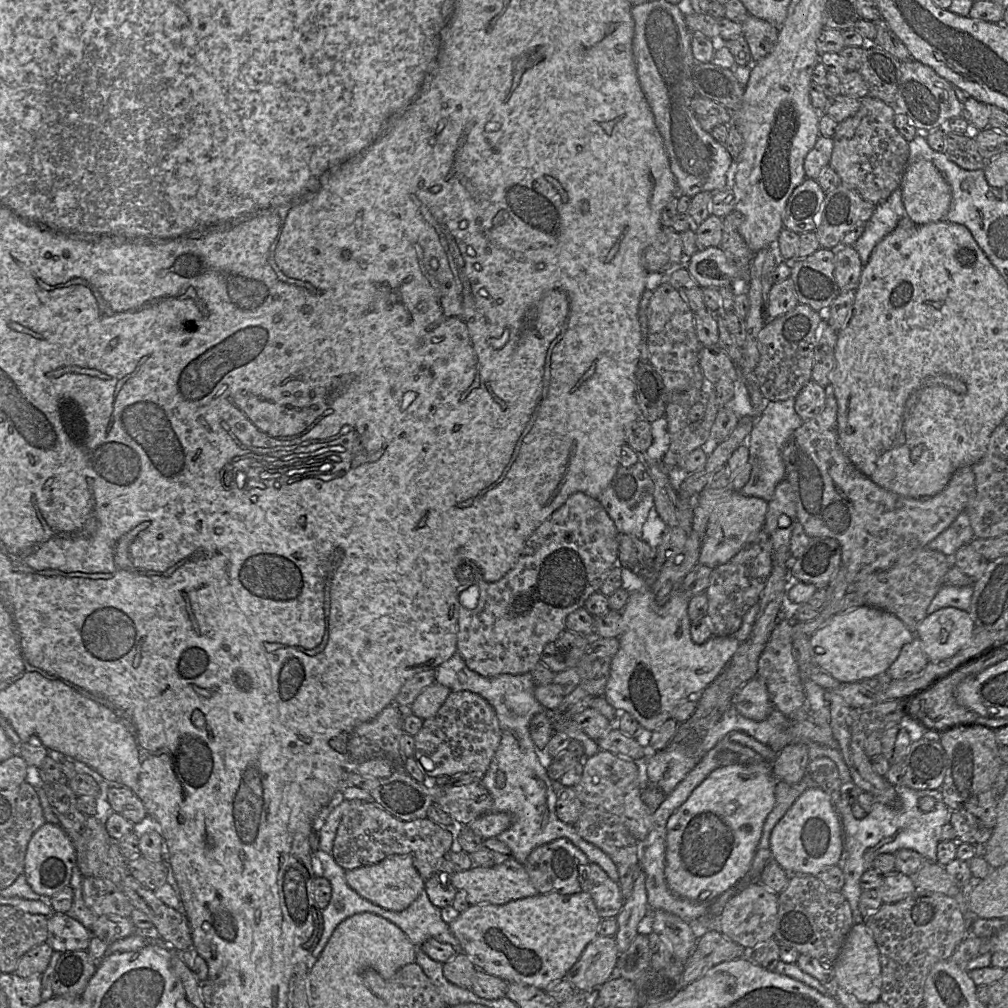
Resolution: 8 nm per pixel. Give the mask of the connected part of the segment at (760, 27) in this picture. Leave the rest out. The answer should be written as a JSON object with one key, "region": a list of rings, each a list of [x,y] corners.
{"region":[[[749,15],[742,23],[742,32],[752,60],[757,62],[774,49],[779,29],[766,20]]]}

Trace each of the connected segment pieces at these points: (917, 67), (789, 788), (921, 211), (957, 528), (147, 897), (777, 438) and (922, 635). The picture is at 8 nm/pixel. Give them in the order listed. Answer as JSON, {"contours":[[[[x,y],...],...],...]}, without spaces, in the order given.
{"contours":[[[[912,58],[901,63],[901,78],[894,106],[896,111],[909,117],[918,134],[925,139],[928,132],[944,129],[949,119],[965,115],[965,108],[957,99],[952,84],[940,77],[931,67]]],[[[808,773],[795,784],[777,781],[775,787],[775,804],[764,822],[762,836],[758,845],[759,848],[770,849],[770,836],[774,826],[805,790],[815,787],[819,786]]],[[[919,159],[909,163],[899,189],[906,215],[914,224],[946,220],[951,188],[932,162]]],[[[962,512],[945,531],[939,534],[925,548],[938,551],[952,558],[958,549],[969,544],[972,539],[974,539],[974,532],[970,519],[966,512]]],[[[131,874],[123,879],[122,890],[132,905],[150,918],[159,936],[170,947],[176,951],[194,948],[185,915],[163,903],[154,891],[142,886]]],[[[788,398],[783,401],[768,401],[761,416],[755,418],[753,430],[746,441],[750,453],[751,474],[747,484],[739,491],[741,494],[770,502],[776,486],[786,478],[782,450],[791,434],[804,423],[796,413],[794,406],[795,398]]],[[[953,607],[942,608],[926,616],[915,632],[929,662],[948,659],[972,639],[975,624],[966,611]]]]}

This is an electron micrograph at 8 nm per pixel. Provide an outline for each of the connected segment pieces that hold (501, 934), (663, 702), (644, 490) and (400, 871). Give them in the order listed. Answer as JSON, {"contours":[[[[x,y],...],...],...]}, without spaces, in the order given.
{"contours":[[[[586,891],[571,895],[550,892],[538,893],[503,905],[471,905],[448,925],[459,942],[459,950],[467,955],[478,970],[508,983],[531,985],[545,990],[554,982],[564,979],[586,946],[598,936],[601,920],[592,897]]],[[[682,582],[664,605],[656,602],[646,584],[641,590],[629,593],[621,611],[619,649],[611,661],[603,696],[618,713],[628,712],[651,732],[671,718],[678,703],[694,699],[712,683],[741,643],[734,636],[712,636],[704,644],[694,643],[690,633],[689,601]]],[[[639,461],[631,467],[619,467],[613,480],[598,499],[614,521],[618,532],[642,538],[643,526],[649,512],[655,508],[654,490],[654,482],[649,475],[649,466]]],[[[392,855],[373,865],[359,867],[345,872],[346,882],[361,897],[394,912],[408,908],[425,888],[425,880],[407,855]]]]}

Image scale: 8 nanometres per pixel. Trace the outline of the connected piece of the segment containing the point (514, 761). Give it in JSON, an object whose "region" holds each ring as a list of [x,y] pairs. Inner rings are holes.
{"region":[[[458,652],[434,670],[435,682],[448,687],[452,692],[470,691],[478,694],[496,712],[501,742],[488,771],[481,779],[481,784],[493,798],[491,812],[506,812],[512,817],[511,826],[495,837],[509,847],[512,858],[524,865],[534,848],[559,838],[567,838],[587,856],[589,862],[598,864],[619,884],[619,874],[611,858],[600,848],[581,838],[573,825],[562,822],[556,815],[557,796],[553,789],[553,781],[547,774],[547,759],[536,748],[530,736],[531,719],[544,709],[534,696],[537,685],[531,673],[484,677],[470,670]],[[499,772],[505,775],[503,787],[497,786],[496,783]]]}

